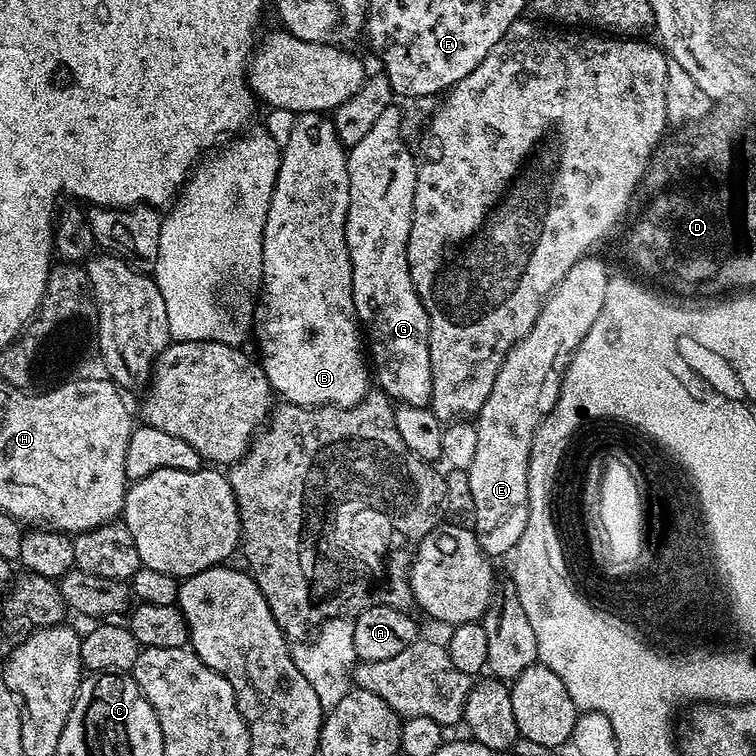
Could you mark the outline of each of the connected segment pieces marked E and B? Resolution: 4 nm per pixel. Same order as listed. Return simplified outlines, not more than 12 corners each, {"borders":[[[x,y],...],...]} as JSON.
{"borders":[[[583,256],[504,356],[475,417],[474,531],[511,553],[530,518],[530,446],[602,311]],[[297,115],[262,230],[254,336],[273,393],[370,391],[331,119]]]}

